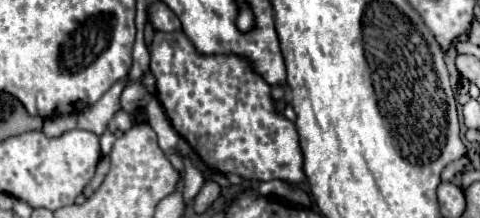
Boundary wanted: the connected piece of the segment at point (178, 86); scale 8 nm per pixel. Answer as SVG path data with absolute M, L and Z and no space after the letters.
M157 31L155 37L153 37L153 45L151 45L151 71L153 71L155 79L157 79L157 97L163 103L167 115L171 117L171 123L173 123L175 131L189 141L191 149L197 151L197 155L203 159L203 163L211 171L221 173L221 175L235 173L235 175L243 177L245 181L273 181L273 179L281 179L281 181L289 181L293 185L299 185L299 183L305 181L305 173L303 173L303 151L301 151L301 145L299 145L299 135L297 135L295 123L291 123L289 119L285 119L283 115L277 113L275 101L271 97L271 85L253 69L253 63L247 57L235 55L235 53L229 53L229 55L203 55L203 53L199 53L195 49L195 45L189 41L189 37L183 31L173 31L173 33L161 33L161 31Z

